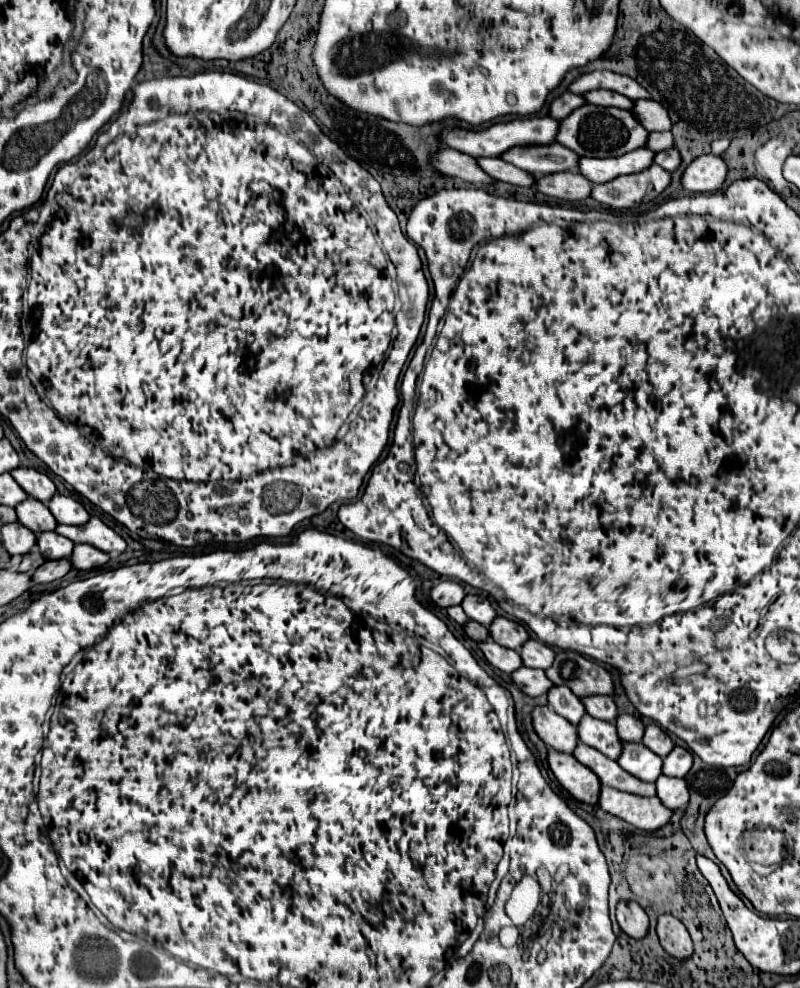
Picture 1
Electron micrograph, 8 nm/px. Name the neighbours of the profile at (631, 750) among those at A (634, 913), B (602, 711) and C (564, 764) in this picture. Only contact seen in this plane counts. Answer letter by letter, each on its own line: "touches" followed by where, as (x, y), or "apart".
A: apart
B: apart
C: apart

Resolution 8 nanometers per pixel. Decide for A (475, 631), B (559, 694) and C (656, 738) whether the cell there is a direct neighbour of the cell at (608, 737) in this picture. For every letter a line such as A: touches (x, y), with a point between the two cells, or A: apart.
A: apart
B: touches (581, 719)
C: apart

